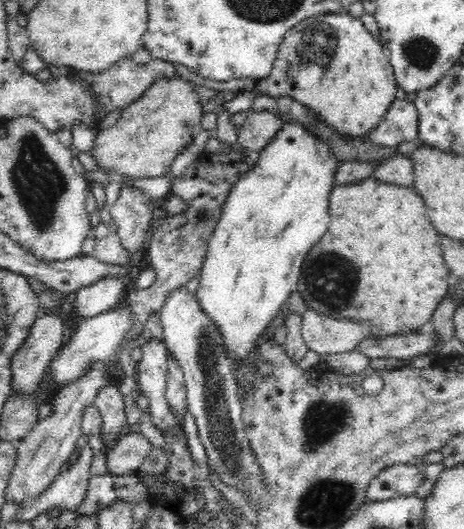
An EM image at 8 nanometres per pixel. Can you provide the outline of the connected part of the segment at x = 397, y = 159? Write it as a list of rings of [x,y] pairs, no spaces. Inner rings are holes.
[[[395,154],[371,174],[375,181],[398,185],[401,187],[414,187],[415,166],[411,157]]]

